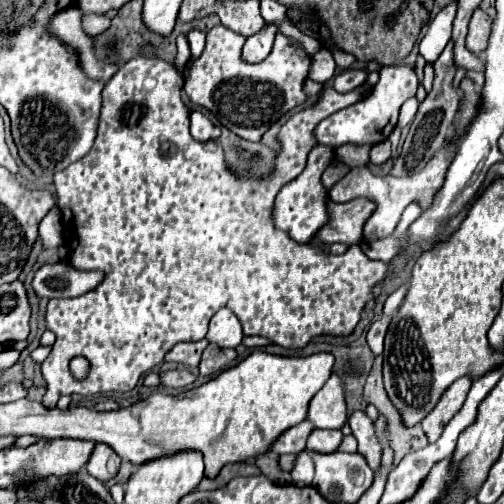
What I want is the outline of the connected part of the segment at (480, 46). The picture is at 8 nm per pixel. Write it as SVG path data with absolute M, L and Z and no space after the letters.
M476 8L472 18L470 18L470 26L468 26L468 36L466 36L466 48L474 54L482 54L484 48L488 46L488 36L490 36L490 16Z

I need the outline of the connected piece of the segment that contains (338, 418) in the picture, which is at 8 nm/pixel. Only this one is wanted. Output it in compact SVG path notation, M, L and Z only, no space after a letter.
M332 374L330 380L310 400L308 420L316 428L334 428L334 430L342 428L344 422L348 420L344 388L336 374Z

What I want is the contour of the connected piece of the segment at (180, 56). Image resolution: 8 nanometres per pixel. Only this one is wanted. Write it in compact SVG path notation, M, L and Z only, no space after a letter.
M181 34L177 38L177 55L175 58L175 67L177 69L184 66L190 58L190 48L185 34Z

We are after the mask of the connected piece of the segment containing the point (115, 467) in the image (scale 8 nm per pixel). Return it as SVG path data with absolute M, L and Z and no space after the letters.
M96 444L86 470L88 474L94 474L100 482L108 482L120 470L120 456L116 456L116 452L108 444Z

